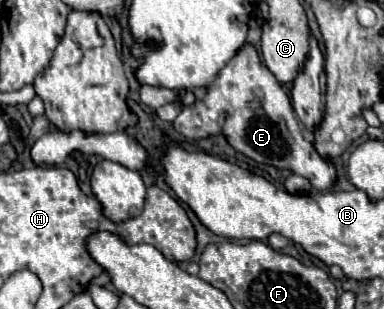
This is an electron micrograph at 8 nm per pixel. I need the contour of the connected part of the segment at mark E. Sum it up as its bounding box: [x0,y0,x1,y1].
[174,45,336,191]

